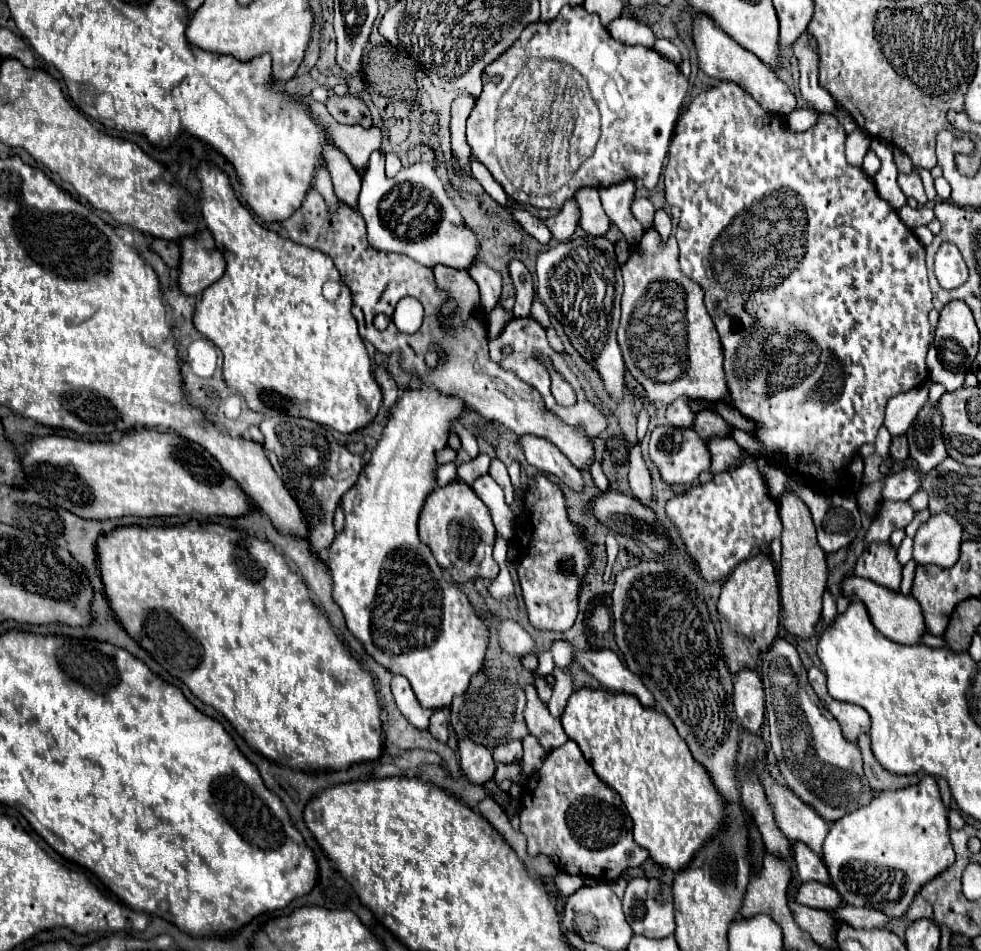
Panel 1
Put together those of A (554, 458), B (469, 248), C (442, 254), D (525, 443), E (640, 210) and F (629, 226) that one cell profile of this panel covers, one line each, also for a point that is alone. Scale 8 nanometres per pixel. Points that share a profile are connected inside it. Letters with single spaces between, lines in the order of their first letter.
A D
B C
E
F

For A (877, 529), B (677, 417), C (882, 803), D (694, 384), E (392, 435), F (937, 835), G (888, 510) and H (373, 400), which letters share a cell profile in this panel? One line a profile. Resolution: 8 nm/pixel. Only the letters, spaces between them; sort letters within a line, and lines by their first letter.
A G
B
C F
D
E
H

